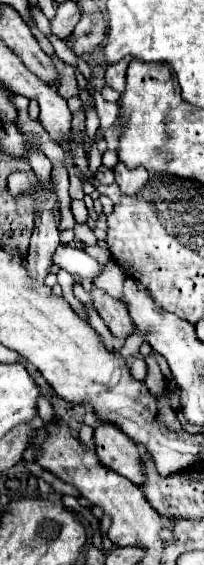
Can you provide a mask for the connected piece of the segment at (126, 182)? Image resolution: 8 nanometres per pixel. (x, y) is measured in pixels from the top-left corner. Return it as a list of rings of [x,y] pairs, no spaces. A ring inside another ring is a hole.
[[[118,162],[118,166],[114,168],[114,174],[116,174],[116,184],[120,186],[120,190],[122,190],[126,196],[138,194],[138,192],[146,186],[146,182],[148,182],[148,178],[150,178],[146,170],[140,170],[140,168],[128,170],[128,168],[124,168],[124,164],[120,164],[120,162]]]

